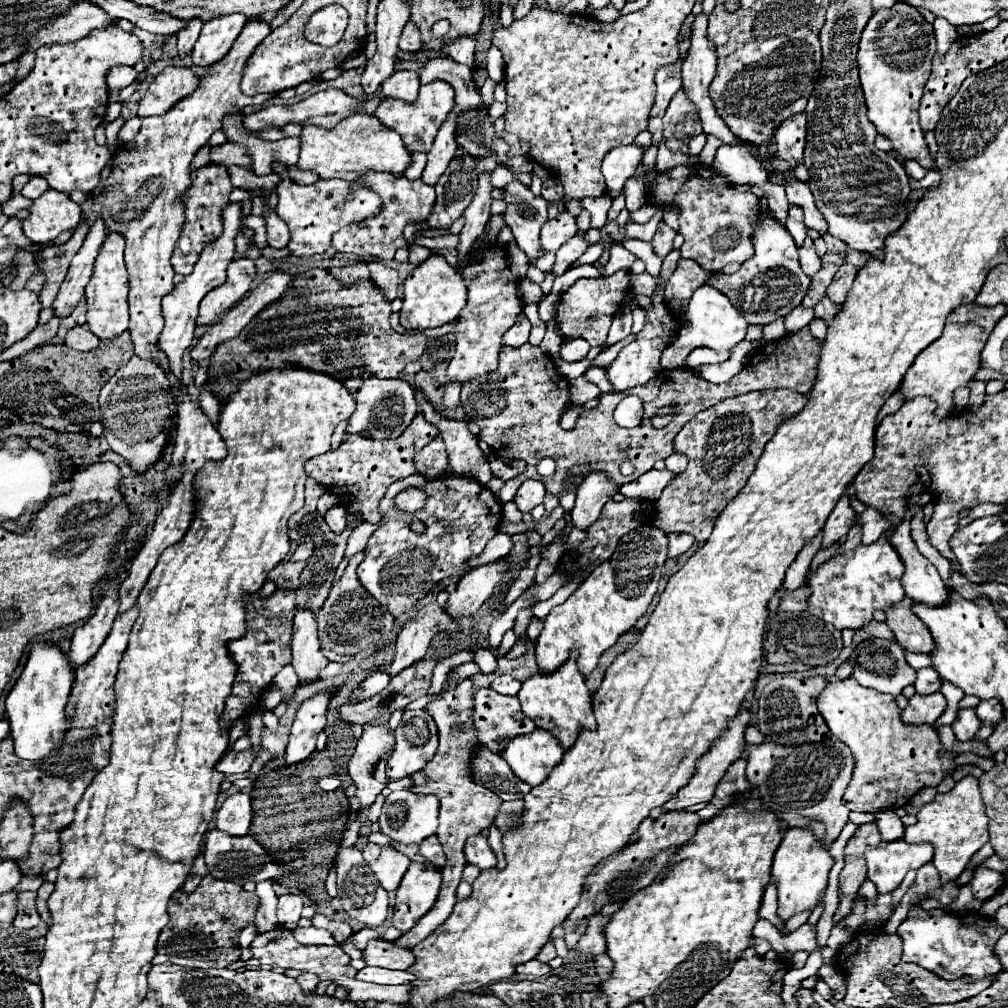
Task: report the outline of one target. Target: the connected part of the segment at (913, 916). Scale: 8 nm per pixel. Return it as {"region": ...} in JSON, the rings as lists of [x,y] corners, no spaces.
{"region":[[[911,907],[907,919],[897,927],[897,935],[903,941],[903,961],[925,967],[941,979],[955,981],[971,977],[973,981],[997,975],[1001,963],[993,953],[993,943],[1005,933],[1005,929],[991,917],[983,915],[961,915],[943,909],[925,911]]]}

